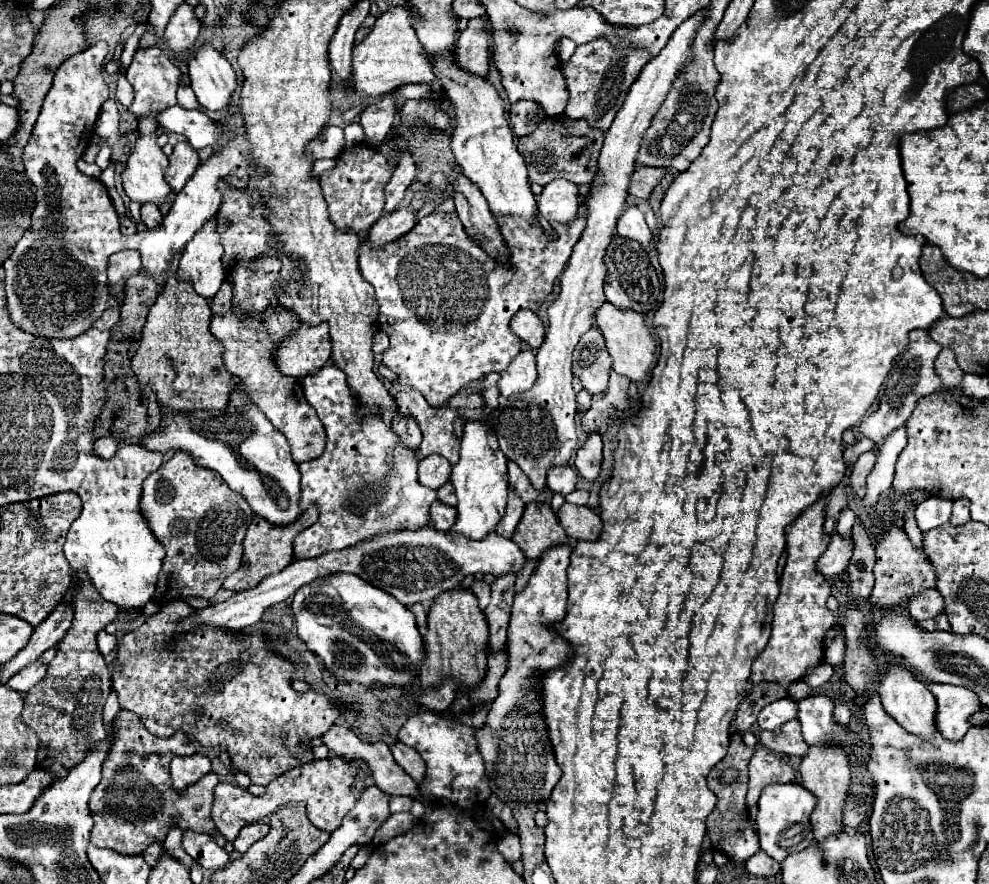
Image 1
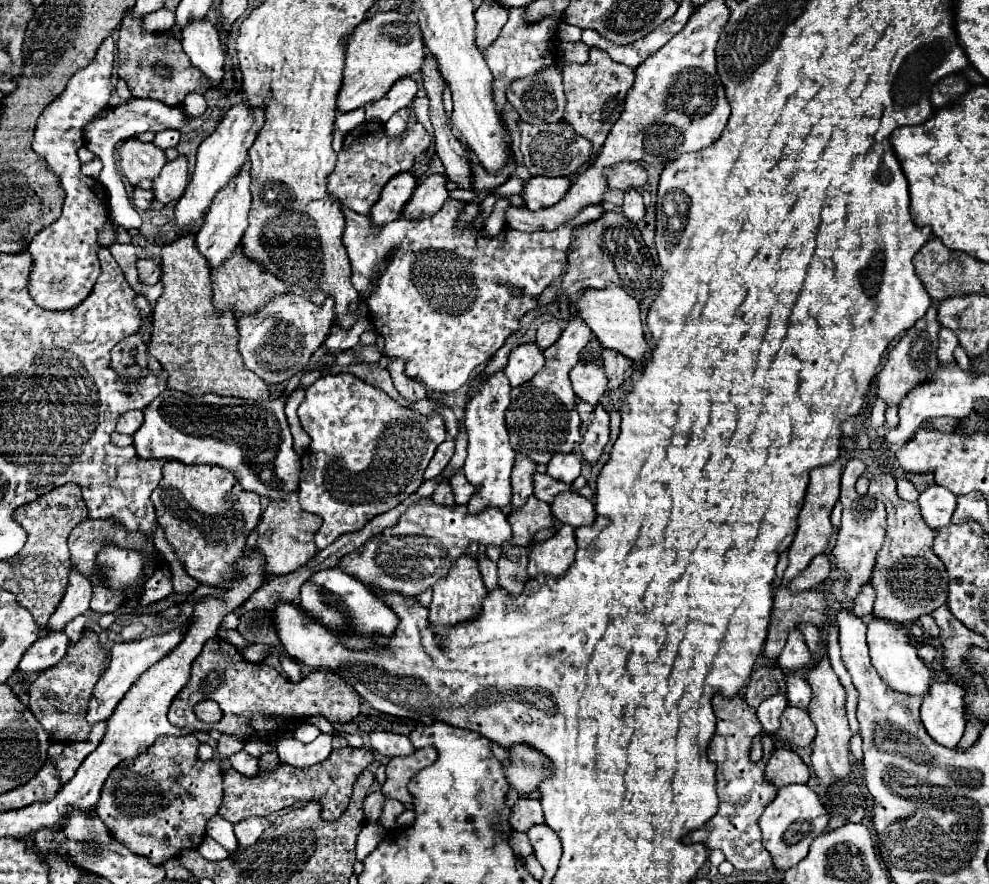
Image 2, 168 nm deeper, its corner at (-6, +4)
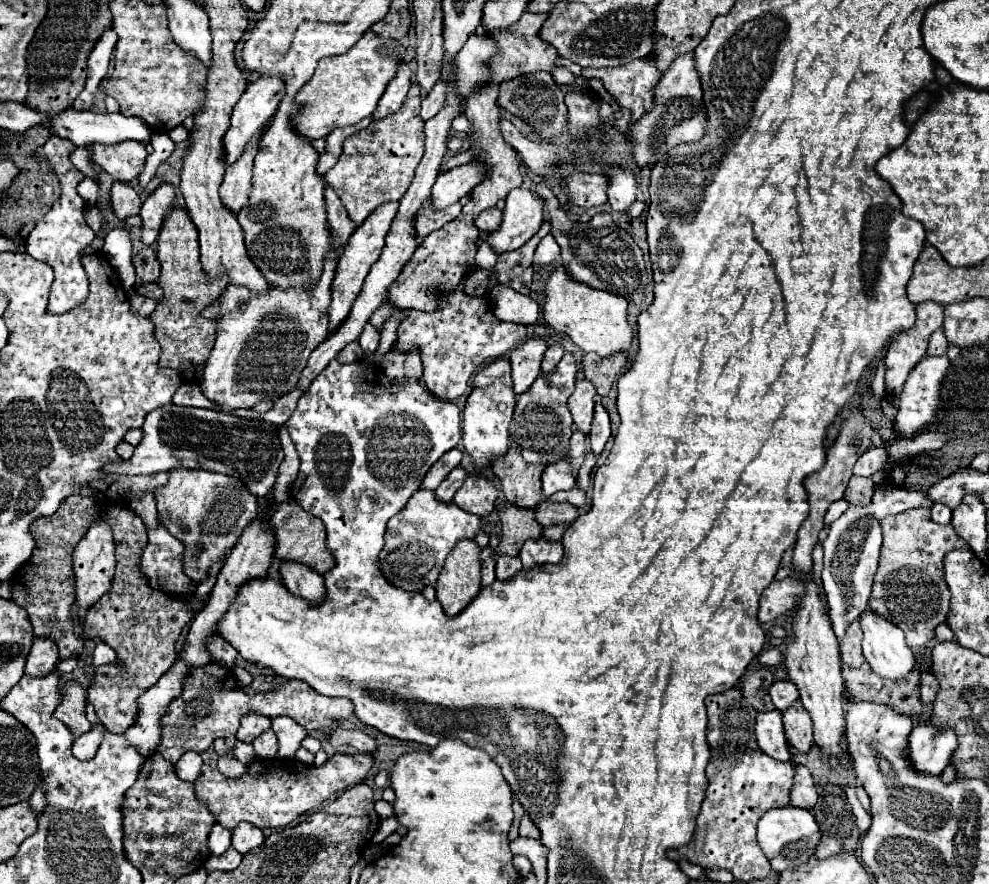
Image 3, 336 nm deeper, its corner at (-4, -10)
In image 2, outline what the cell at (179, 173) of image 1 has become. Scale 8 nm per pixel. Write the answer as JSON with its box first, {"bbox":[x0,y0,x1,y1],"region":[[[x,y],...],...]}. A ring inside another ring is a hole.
{"bbox":[152,155,188,205],"region":[[[180,155],[174,161],[168,161],[162,167],[162,173],[158,177],[158,181],[154,181],[152,189],[154,189],[154,197],[168,205],[178,201],[178,197],[182,197],[184,189],[188,185],[188,159],[186,155]]]}

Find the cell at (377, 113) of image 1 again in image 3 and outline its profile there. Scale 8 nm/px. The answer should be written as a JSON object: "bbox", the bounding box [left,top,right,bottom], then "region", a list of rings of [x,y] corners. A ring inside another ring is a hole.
{"bbox":[372,63,410,119],"region":[[[400,63],[396,69],[394,79],[388,83],[376,111],[372,113],[374,119],[384,119],[390,113],[396,113],[398,107],[402,107],[406,93],[410,89],[410,67],[406,63]]]}

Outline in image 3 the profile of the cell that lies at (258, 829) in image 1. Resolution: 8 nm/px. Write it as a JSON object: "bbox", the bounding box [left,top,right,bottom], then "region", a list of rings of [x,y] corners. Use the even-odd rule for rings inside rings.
{"bbox":[232,821,264,853],"region":[[[242,821],[234,831],[232,831],[232,847],[240,853],[252,851],[264,843],[264,833],[254,827],[252,823]]]}

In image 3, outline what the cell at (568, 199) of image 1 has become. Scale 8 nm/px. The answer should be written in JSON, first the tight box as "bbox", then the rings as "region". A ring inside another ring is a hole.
{"bbox":[486,189,544,255],"region":[[[512,189],[506,197],[502,223],[496,231],[488,233],[486,241],[496,255],[516,251],[522,247],[542,225],[544,201],[528,189]]]}

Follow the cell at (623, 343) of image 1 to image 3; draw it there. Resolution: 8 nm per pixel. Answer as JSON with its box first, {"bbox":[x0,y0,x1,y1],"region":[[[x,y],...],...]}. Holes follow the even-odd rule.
{"bbox":[544,265,632,357],"region":[[[558,265],[550,273],[544,295],[546,295],[544,305],[546,323],[558,333],[568,335],[574,341],[574,345],[578,345],[584,353],[594,351],[600,357],[606,357],[630,349],[632,329],[626,321],[626,307],[628,307],[626,299],[616,297],[608,291],[588,287],[586,283],[578,283],[576,279],[572,279],[572,275],[566,271],[564,265]]]}

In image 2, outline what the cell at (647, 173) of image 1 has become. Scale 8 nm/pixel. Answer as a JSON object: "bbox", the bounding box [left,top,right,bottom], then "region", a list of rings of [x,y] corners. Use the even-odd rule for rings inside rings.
{"bbox":[608,163,648,189],"region":[[[624,163],[616,165],[608,173],[610,189],[642,189],[648,183],[648,171],[640,163]]]}

